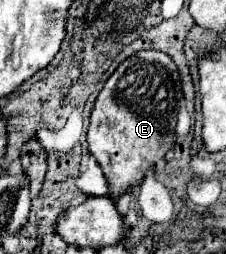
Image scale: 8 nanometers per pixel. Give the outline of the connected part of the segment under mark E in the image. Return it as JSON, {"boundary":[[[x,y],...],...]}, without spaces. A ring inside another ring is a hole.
{"boundary":[[[138,51],[118,65],[98,93],[86,139],[90,153],[96,157],[110,183],[112,199],[140,183],[146,169],[164,159],[174,147],[180,89],[178,69],[166,53]]]}

